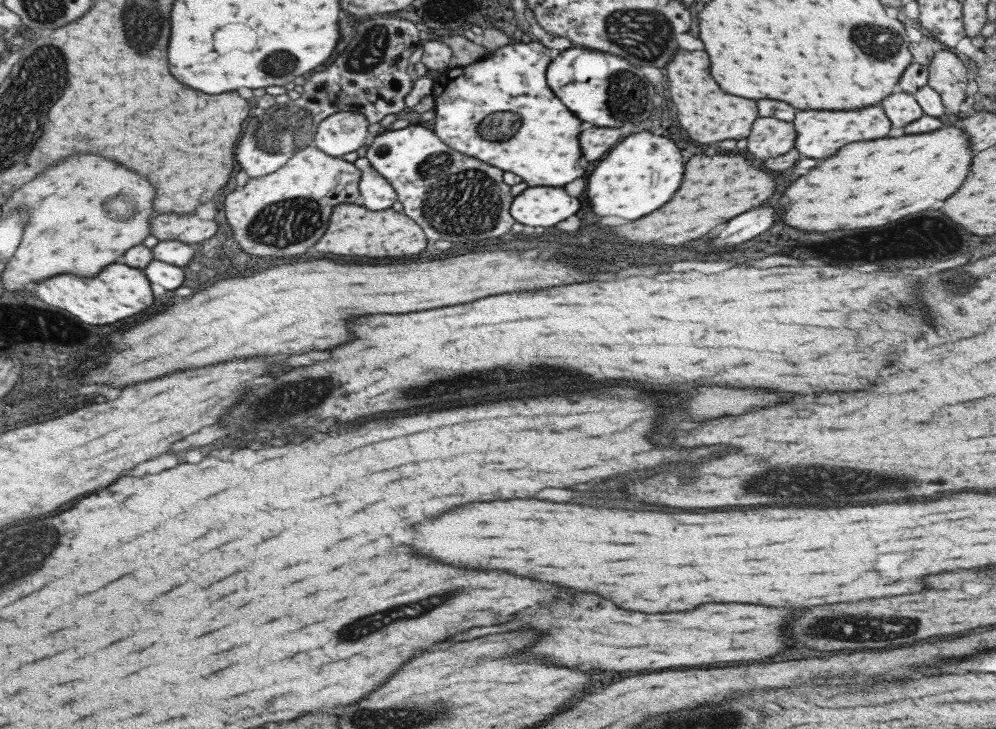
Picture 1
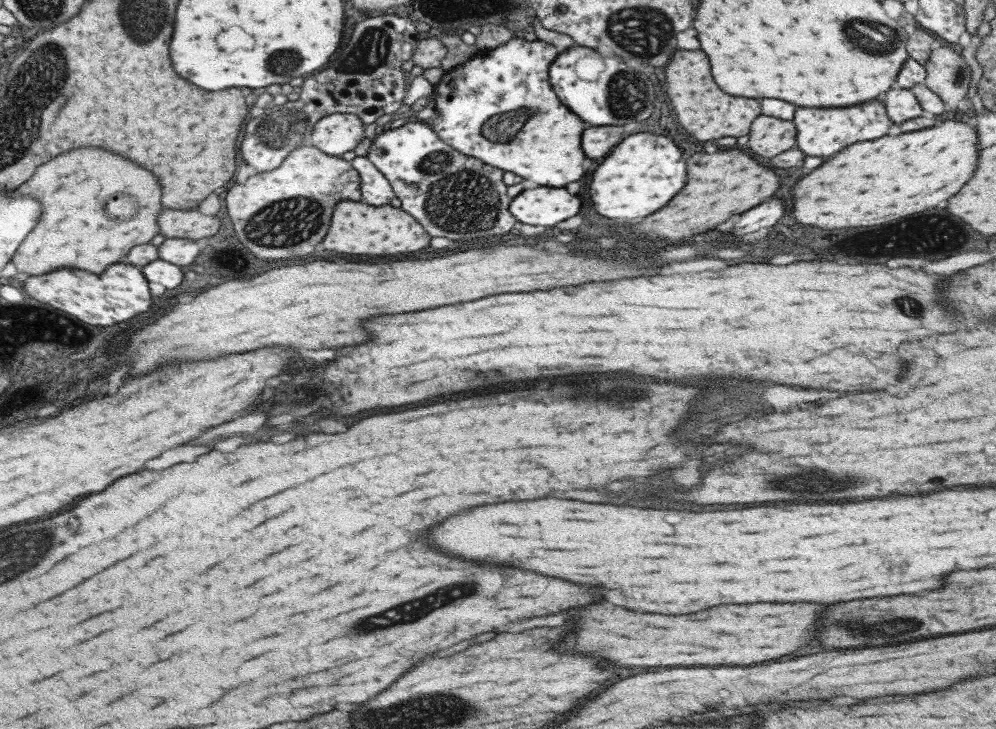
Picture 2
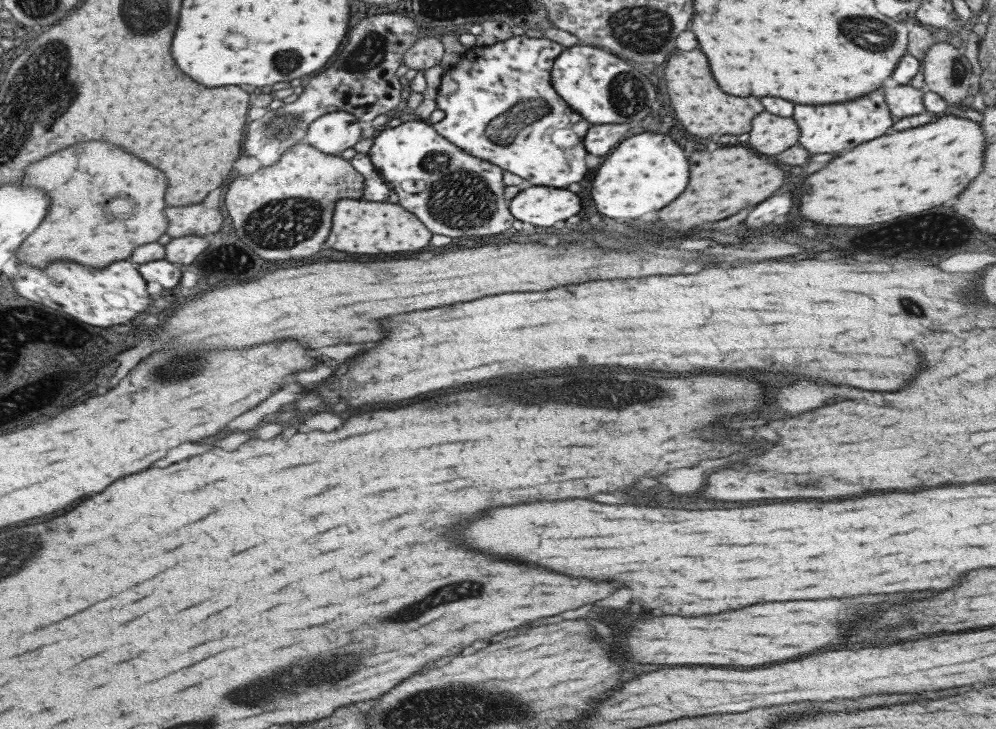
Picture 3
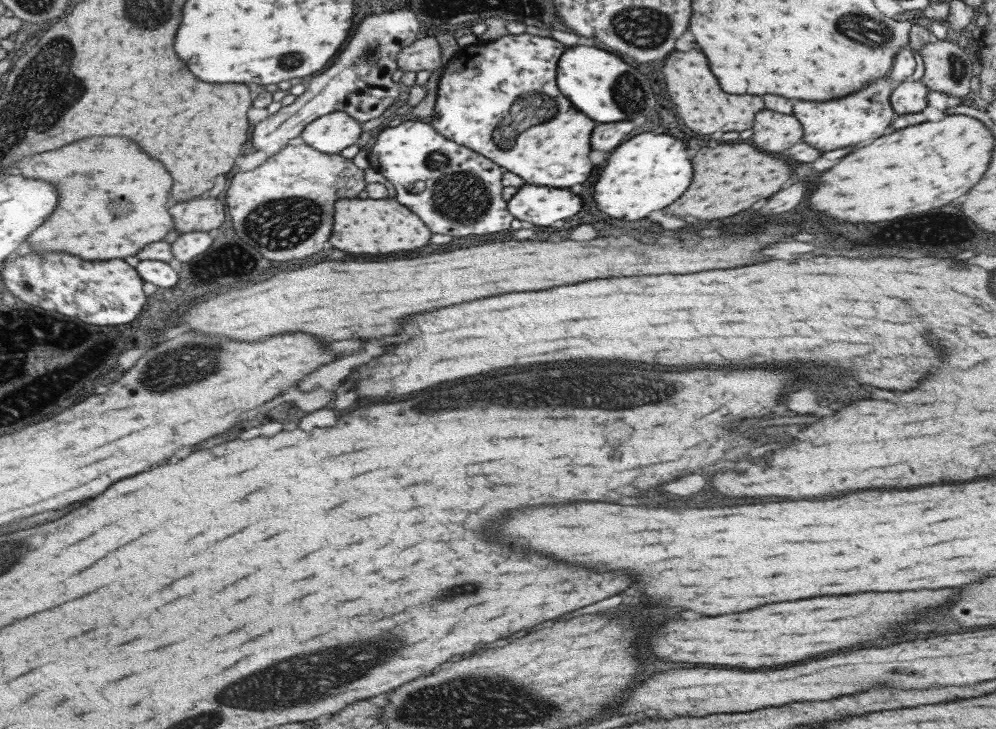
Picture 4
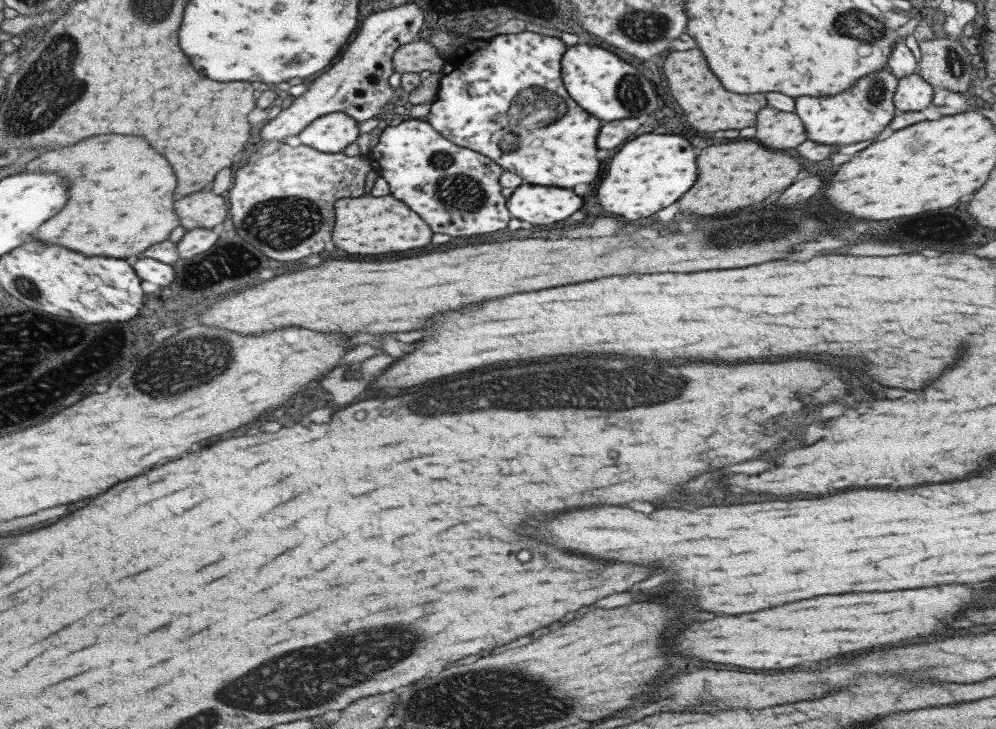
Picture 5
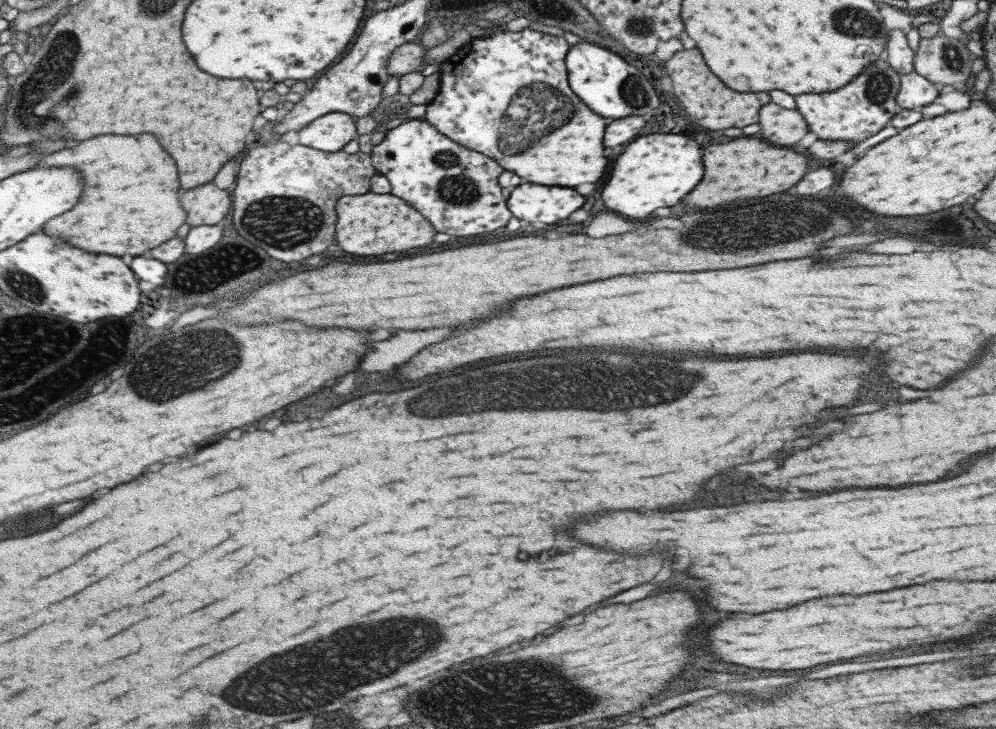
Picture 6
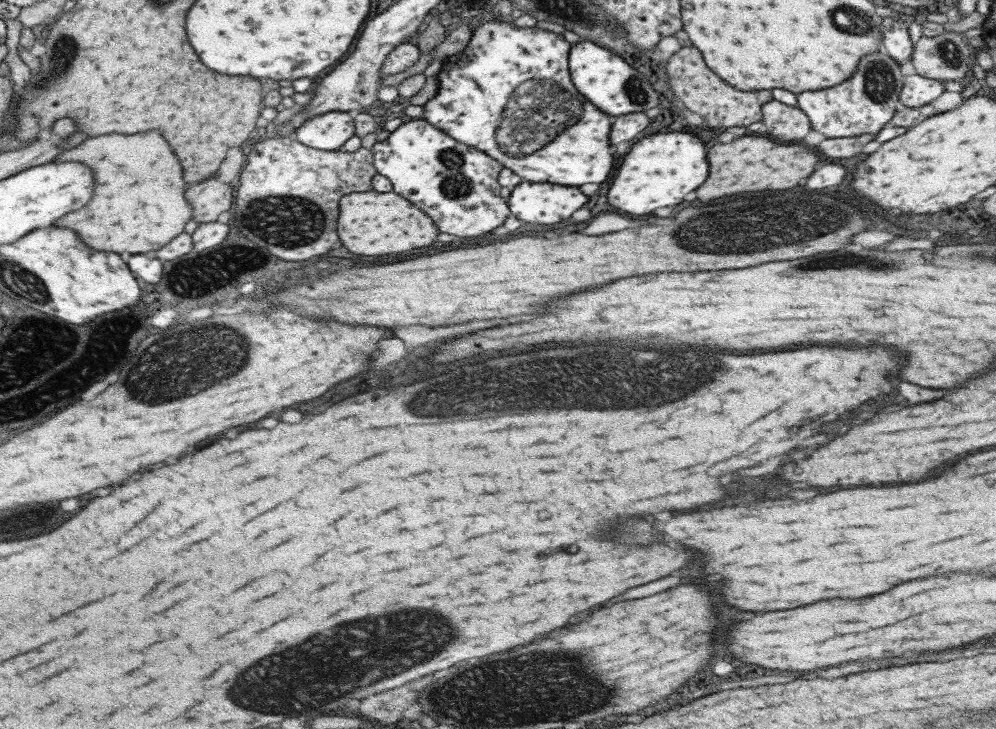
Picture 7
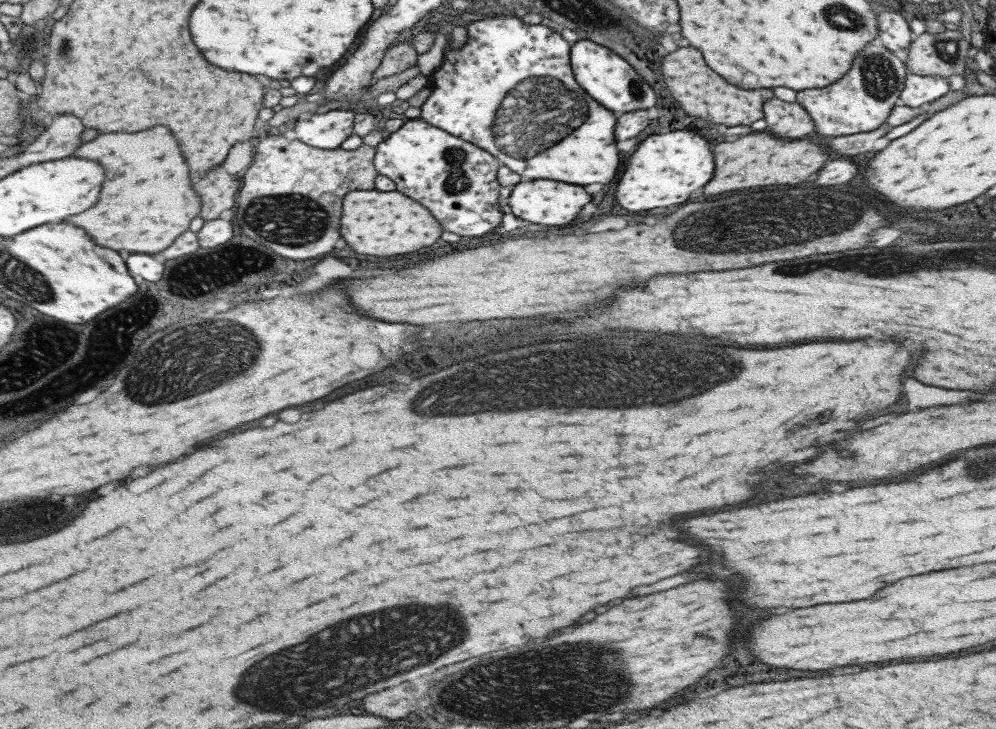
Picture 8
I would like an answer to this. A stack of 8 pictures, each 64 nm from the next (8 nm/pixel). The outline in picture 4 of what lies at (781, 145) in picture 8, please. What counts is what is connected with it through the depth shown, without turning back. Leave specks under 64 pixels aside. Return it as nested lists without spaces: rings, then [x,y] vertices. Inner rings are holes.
[[[729,144],[717,148],[699,148],[691,158],[691,184],[675,204],[663,212],[677,218],[695,218],[695,220],[715,220],[725,218],[735,212],[741,212],[761,198],[767,198],[779,192],[781,184],[789,178],[789,164],[785,160],[773,158],[769,154],[757,152],[749,144]]]

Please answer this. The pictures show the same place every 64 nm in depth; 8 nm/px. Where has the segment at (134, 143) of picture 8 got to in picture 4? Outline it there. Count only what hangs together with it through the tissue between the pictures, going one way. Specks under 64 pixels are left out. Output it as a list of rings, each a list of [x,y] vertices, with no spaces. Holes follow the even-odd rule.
[[[87,138],[73,144],[67,144],[53,152],[43,152],[37,156],[30,156],[20,165],[20,175],[33,180],[43,180],[55,186],[59,192],[59,204],[55,206],[55,212],[51,212],[51,218],[25,239],[24,244],[33,252],[67,252],[71,256],[79,256],[87,262],[91,260],[113,260],[113,258],[127,258],[140,251],[145,244],[163,240],[173,228],[173,222],[167,214],[167,196],[171,188],[171,178],[165,172],[165,168],[147,158],[131,140],[123,138]],[[123,200],[129,202],[129,206],[119,206],[119,212],[115,210],[115,204]]]

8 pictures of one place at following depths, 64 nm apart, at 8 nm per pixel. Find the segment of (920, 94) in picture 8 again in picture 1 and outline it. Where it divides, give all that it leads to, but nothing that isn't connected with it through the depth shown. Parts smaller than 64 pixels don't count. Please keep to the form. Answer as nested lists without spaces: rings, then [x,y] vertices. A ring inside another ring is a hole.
[[[907,92],[889,94],[880,104],[883,106],[885,116],[891,120],[893,128],[903,128],[923,114],[914,96]]]

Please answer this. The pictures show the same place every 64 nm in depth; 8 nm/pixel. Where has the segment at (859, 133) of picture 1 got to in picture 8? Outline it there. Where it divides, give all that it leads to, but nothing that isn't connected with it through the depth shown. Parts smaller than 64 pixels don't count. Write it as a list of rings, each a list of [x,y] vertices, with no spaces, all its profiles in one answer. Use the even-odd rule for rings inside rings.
[[[877,40],[865,44],[863,49],[837,82],[825,88],[797,92],[797,104],[811,116],[817,134],[849,136],[855,132],[871,132],[885,124],[891,108],[901,104],[899,95],[907,74],[904,64]]]

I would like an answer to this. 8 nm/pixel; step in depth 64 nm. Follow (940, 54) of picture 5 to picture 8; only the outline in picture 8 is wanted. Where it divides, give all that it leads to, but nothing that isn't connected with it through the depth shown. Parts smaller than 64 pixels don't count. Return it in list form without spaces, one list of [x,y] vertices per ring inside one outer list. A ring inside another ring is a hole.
[[[923,32],[913,36],[907,48],[907,72],[919,76],[953,76],[962,74],[966,55],[972,48],[965,32]]]

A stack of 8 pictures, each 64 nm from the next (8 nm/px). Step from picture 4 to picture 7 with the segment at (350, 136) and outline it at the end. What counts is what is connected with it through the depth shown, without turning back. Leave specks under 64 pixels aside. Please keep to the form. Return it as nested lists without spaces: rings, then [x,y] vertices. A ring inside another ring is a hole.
[[[331,111],[291,128],[297,142],[322,151],[342,150],[343,142],[354,134],[353,113]]]

